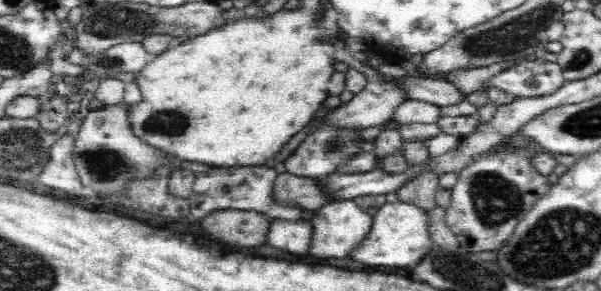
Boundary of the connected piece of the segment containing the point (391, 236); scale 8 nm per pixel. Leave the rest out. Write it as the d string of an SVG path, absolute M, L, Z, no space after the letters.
M398 202L385 203L372 216L372 228L369 229L367 237L362 244L349 257L353 261L371 265L371 267L407 267L415 265L419 257L431 253L431 239L427 233L427 219L429 215L423 213L425 209L414 203Z

